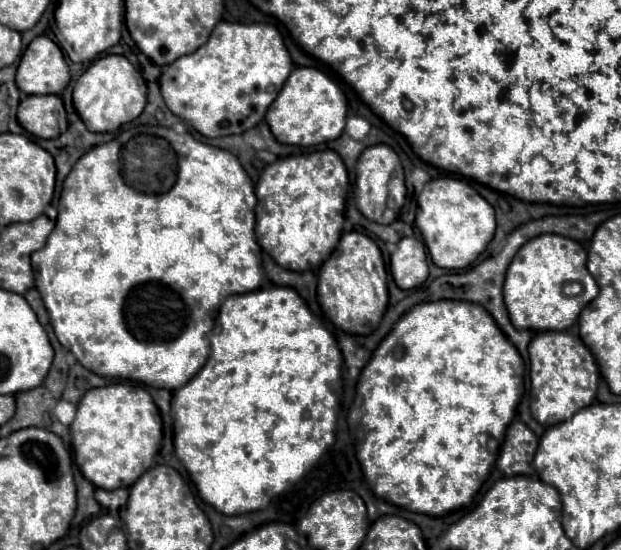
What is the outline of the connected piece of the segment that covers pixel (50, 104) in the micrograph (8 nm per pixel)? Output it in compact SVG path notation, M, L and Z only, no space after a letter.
M28 95L19 103L17 119L35 137L53 139L68 129L67 112L58 95Z

